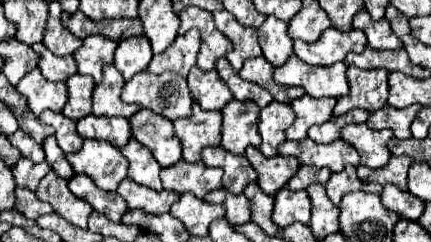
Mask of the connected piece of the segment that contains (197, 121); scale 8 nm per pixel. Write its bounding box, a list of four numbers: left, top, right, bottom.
[172,102,220,162]

